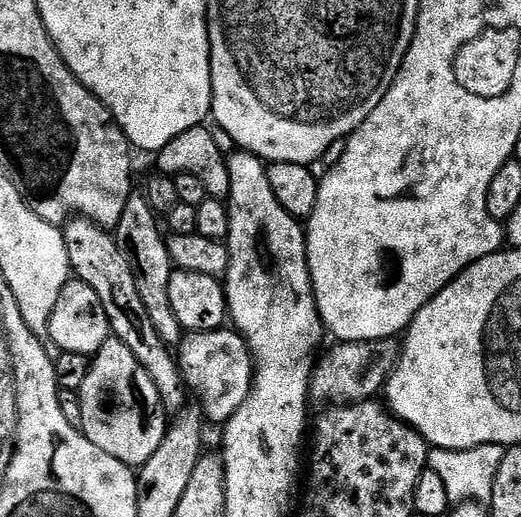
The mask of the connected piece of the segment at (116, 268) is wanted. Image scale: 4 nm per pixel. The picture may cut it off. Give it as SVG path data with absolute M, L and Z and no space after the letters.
M80 218L80 228L74 228L72 232L80 234L80 244L70 246L68 249L68 262L70 266L78 266L75 273L79 279L94 289L98 294L98 298L102 302L102 306L106 310L106 318L108 319L108 327L111 335L115 339L121 340L124 334L130 332L130 328L138 328L140 323L146 326L142 332L134 332L134 338L130 338L130 342L138 342L144 338L152 338L157 329L153 328L151 323L146 319L144 308L138 305L140 292L134 288L135 273L128 265L128 260L120 252L113 252L111 244L113 241L113 233L111 231L103 232L96 225L97 221L92 218Z

